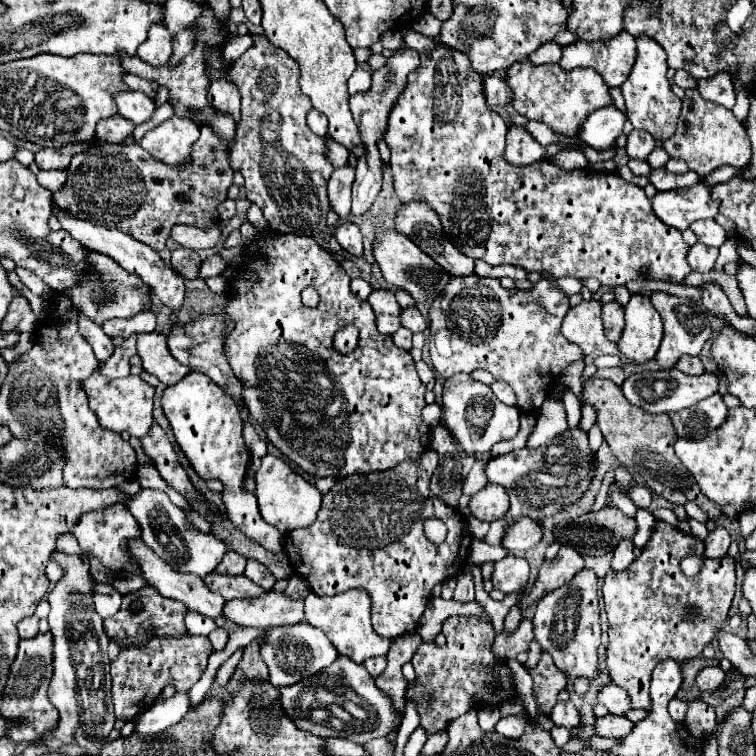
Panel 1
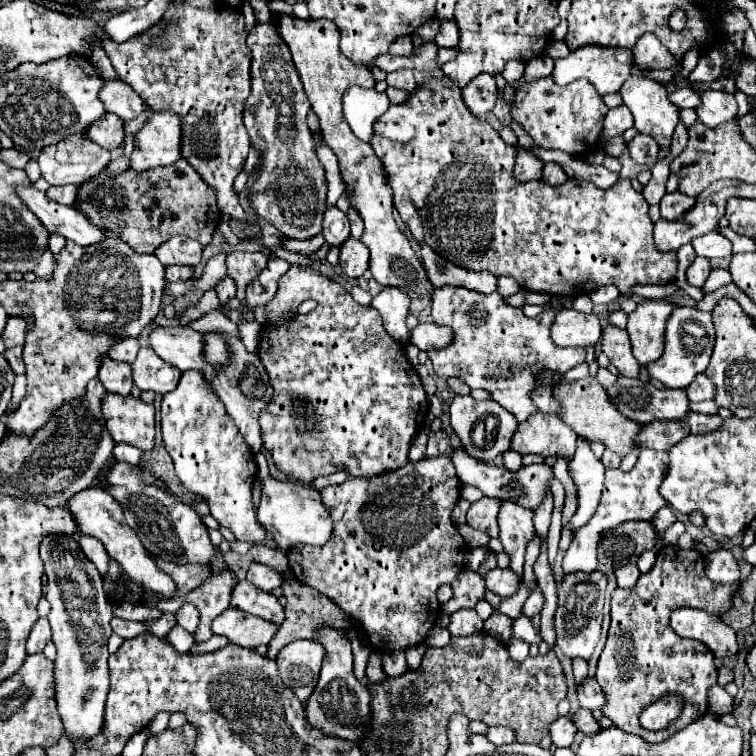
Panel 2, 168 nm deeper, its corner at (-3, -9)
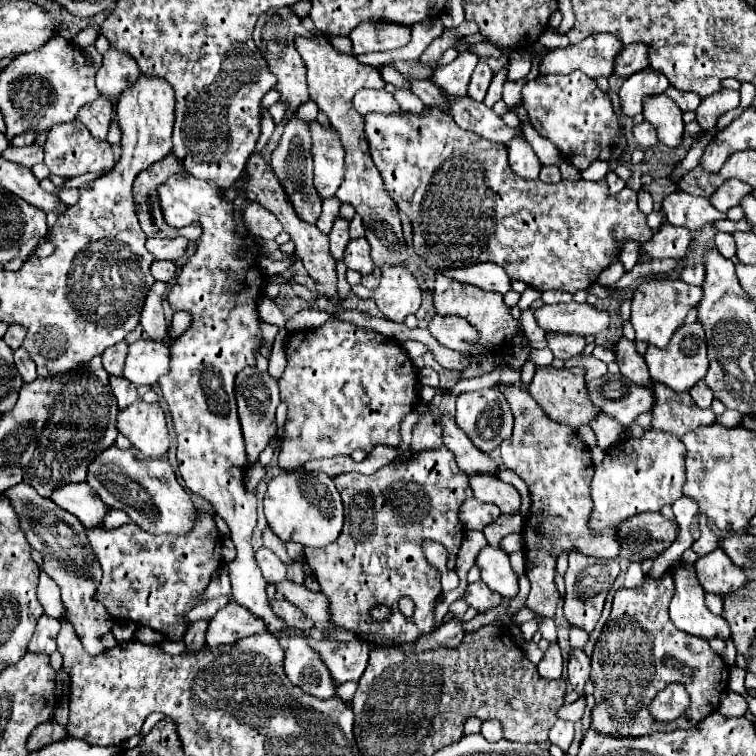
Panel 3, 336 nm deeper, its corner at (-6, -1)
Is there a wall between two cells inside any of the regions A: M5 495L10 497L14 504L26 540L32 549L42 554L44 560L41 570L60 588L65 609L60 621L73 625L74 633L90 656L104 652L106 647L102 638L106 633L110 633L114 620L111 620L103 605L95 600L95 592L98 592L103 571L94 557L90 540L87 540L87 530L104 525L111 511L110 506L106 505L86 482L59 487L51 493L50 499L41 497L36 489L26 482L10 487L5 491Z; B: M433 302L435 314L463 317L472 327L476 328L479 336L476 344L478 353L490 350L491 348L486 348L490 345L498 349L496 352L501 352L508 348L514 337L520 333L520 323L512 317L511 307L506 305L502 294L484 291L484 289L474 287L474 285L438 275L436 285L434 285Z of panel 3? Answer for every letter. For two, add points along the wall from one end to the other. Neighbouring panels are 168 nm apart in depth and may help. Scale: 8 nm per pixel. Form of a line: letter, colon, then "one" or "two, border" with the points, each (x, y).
A: two, border (49, 499), (59, 507), (71, 512), (87, 529)
B: one

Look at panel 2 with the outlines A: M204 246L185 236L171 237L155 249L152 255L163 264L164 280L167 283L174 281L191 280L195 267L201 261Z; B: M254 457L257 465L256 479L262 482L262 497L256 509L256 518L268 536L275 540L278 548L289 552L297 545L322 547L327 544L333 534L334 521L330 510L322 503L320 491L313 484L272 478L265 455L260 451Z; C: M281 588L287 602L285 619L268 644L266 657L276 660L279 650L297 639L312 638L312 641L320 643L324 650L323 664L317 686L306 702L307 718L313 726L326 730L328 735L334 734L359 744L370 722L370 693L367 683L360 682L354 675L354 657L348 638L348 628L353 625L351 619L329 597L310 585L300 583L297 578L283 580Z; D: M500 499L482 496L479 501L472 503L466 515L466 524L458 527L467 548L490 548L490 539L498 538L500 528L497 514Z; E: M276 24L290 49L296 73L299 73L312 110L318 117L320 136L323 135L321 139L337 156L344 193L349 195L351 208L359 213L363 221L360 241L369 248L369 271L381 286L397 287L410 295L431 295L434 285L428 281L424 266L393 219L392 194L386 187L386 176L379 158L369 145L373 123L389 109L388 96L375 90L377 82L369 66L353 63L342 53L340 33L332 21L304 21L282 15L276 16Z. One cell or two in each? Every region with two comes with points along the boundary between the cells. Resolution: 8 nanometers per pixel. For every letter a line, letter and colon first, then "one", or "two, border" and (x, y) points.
A: two, border (165, 267), (171, 264), (181, 264), (192, 268)
B: one
C: two, border (347, 630), (323, 624), (315, 629), (312, 638)
D: two, border (466, 524), (486, 532), (491, 537)
E: two, border (374, 88), (351, 85), (344, 91), (341, 98), (343, 119), (356, 136), (368, 143)

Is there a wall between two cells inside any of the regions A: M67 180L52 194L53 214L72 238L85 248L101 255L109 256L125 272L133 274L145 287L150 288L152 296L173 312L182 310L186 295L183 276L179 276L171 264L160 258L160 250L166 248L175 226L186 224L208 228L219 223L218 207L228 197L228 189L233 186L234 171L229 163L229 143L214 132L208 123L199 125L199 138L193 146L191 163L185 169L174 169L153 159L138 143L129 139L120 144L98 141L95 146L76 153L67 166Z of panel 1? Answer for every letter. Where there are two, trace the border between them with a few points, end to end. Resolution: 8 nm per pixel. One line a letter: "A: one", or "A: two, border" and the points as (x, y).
A: two, border (54, 205), (77, 218), (119, 229), (131, 237), (142, 241), (157, 252)

